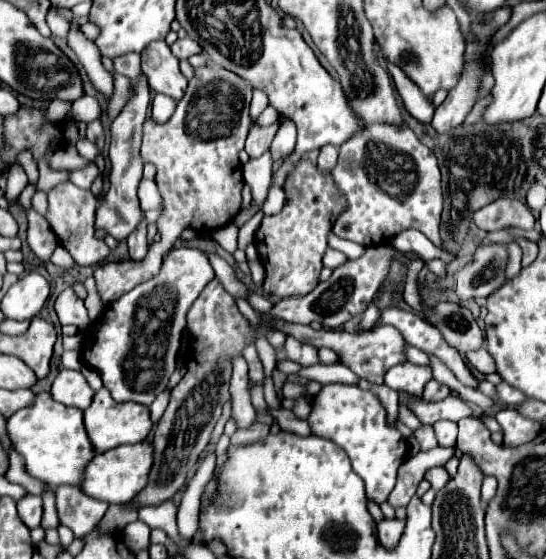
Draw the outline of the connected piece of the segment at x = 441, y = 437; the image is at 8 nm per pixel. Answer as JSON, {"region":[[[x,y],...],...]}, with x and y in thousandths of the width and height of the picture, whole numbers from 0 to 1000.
{"region":[[[804,751],[793,758],[793,766],[797,766],[797,784],[800,784],[804,798],[822,798],[822,801],[833,798],[833,787],[837,787],[837,758],[833,755]]]}

